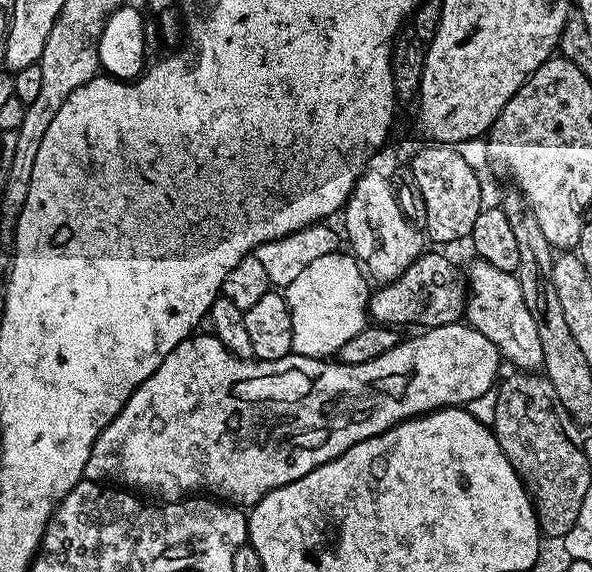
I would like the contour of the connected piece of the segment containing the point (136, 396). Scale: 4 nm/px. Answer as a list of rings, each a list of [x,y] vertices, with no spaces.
[[[460,321],[443,324],[439,328],[425,328],[417,333],[421,334],[415,335],[414,338],[407,339],[406,337],[390,351],[363,364],[347,364],[338,360],[325,362],[329,360],[321,356],[295,353],[270,362],[258,362],[253,358],[236,358],[235,355],[230,354],[227,348],[223,348],[221,341],[214,338],[212,334],[194,333],[183,339],[168,354],[163,360],[163,364],[159,364],[157,371],[130,396],[125,407],[119,412],[119,416],[115,416],[115,420],[111,420],[111,424],[107,424],[107,428],[103,428],[103,432],[91,448],[85,478],[88,481],[99,483],[108,480],[113,484],[120,483],[117,481],[122,478],[123,481],[130,482],[130,484],[125,484],[132,487],[134,491],[146,490],[149,494],[169,494],[165,496],[193,496],[201,491],[214,499],[228,500],[238,508],[252,508],[259,499],[270,494],[275,488],[283,488],[287,484],[307,476],[307,472],[335,460],[343,452],[347,452],[347,448],[351,448],[371,436],[379,436],[383,431],[390,430],[399,422],[406,422],[408,418],[419,418],[423,414],[430,414],[433,410],[468,407],[470,405],[468,402],[473,402],[476,398],[483,397],[489,389],[489,393],[494,389],[495,383],[498,381],[497,369],[503,366],[503,359],[501,353],[495,348],[495,344],[491,344],[491,340],[487,340],[487,336],[483,336],[483,332]]]

